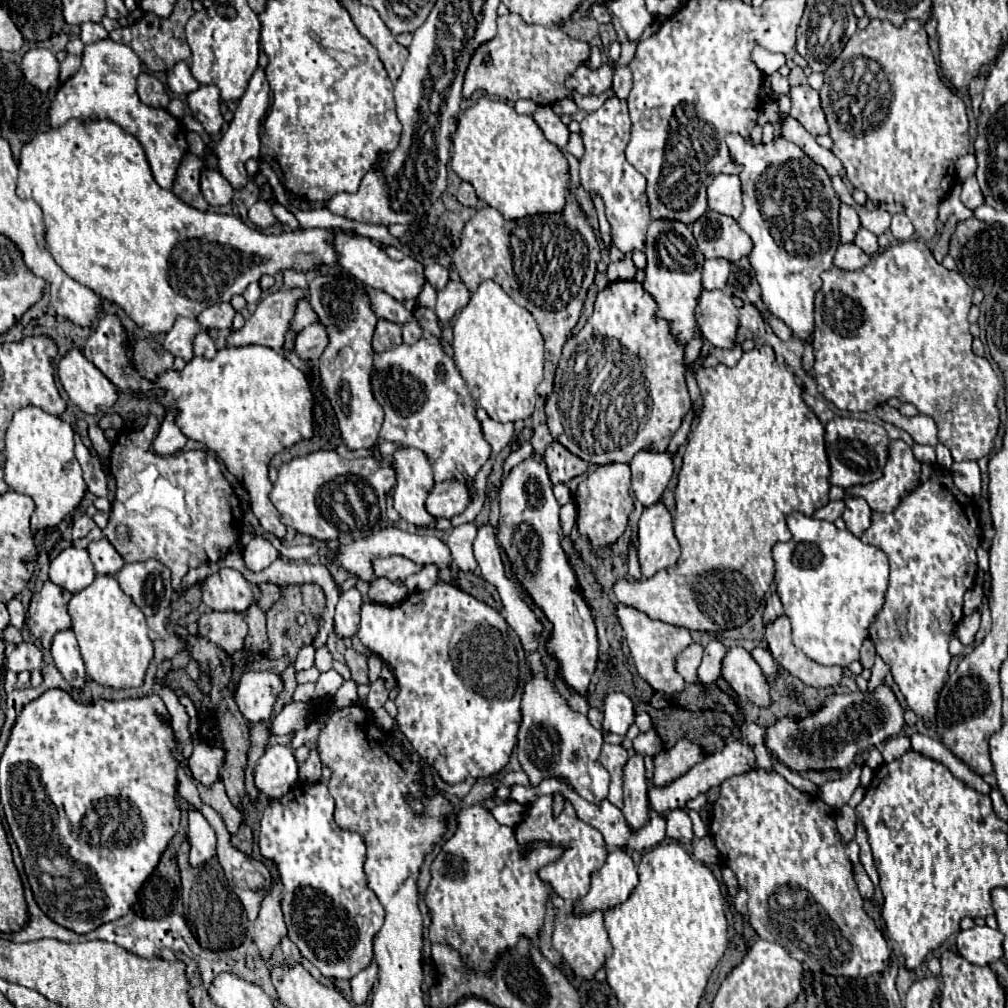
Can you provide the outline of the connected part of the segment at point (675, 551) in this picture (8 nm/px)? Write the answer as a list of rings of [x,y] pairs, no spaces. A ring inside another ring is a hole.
[[[661,501],[643,511],[637,531],[637,543],[637,557],[641,573],[645,577],[653,577],[657,571],[677,563],[681,547],[673,533],[671,515]]]

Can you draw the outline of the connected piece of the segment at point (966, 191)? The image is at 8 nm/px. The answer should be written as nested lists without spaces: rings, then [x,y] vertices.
[[[969,177],[965,183],[963,183],[963,191],[961,191],[961,201],[965,207],[969,209],[977,209],[979,205],[985,203],[985,197],[979,189],[979,183],[975,177]]]

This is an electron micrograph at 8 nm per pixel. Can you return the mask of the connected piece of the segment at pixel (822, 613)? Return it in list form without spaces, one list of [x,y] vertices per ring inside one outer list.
[[[793,511],[787,517],[787,525],[793,533],[791,541],[775,543],[771,555],[775,561],[775,587],[785,615],[791,621],[793,643],[819,665],[847,667],[859,659],[861,645],[869,637],[869,627],[885,603],[885,591],[889,583],[887,555],[881,549],[863,543],[851,531],[841,531],[829,521],[805,517],[799,511]]]

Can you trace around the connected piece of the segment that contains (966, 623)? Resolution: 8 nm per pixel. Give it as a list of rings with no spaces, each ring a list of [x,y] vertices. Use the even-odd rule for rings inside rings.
[[[973,613],[971,617],[963,617],[961,623],[957,625],[957,639],[963,643],[963,645],[971,645],[975,641],[975,633],[979,630],[981,621],[981,615],[979,613]]]

